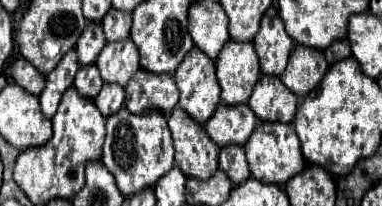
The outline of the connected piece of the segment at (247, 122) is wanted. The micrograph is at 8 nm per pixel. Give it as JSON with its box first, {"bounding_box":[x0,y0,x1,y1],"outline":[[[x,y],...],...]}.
{"bounding_box":[206,105,256,145],"outline":[[[218,105],[214,115],[206,121],[208,137],[218,145],[244,145],[256,127],[256,115],[244,105]]]}

